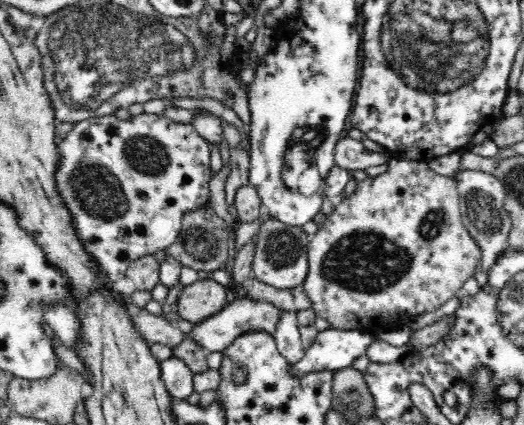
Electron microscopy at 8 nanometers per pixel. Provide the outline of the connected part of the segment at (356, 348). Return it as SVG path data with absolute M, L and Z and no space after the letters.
M324 330L317 335L315 344L305 350L303 358L294 364L291 376L300 378L310 372L334 372L352 367L378 337L376 333L360 330Z

